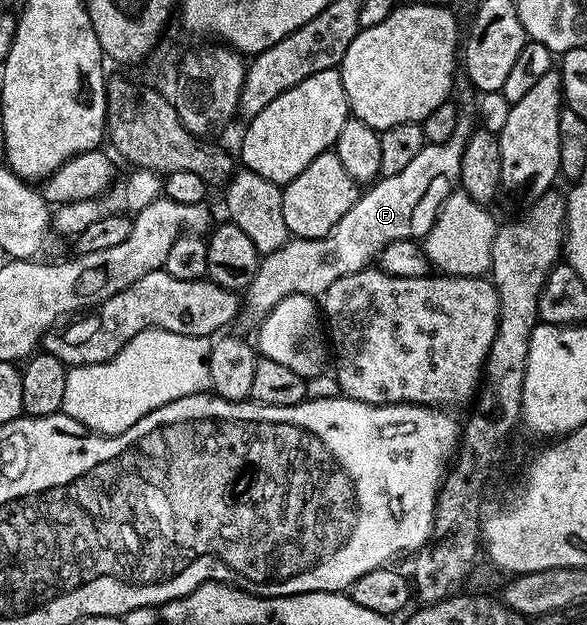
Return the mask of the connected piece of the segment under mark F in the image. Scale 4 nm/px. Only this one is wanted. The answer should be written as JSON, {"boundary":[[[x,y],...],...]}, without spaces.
{"boundary":[[[462,114],[455,126],[455,134],[451,134],[451,138],[447,138],[447,142],[426,143],[425,148],[419,150],[419,155],[402,172],[381,176],[376,182],[370,183],[358,195],[355,206],[351,206],[351,210],[347,210],[347,214],[343,214],[343,218],[339,218],[337,225],[323,238],[314,240],[290,238],[282,248],[264,256],[255,278],[249,283],[249,287],[244,289],[244,311],[246,308],[251,315],[257,316],[256,318],[264,318],[281,299],[287,298],[288,295],[324,297],[331,282],[335,282],[347,274],[362,272],[363,269],[370,267],[391,242],[396,240],[420,241],[437,221],[437,215],[445,199],[458,187],[461,178],[463,150],[474,130],[474,125],[469,125],[469,116]]]}

